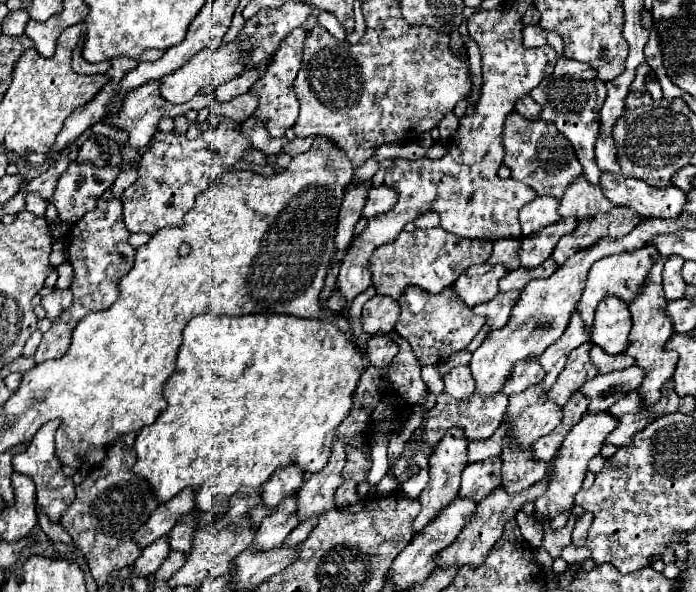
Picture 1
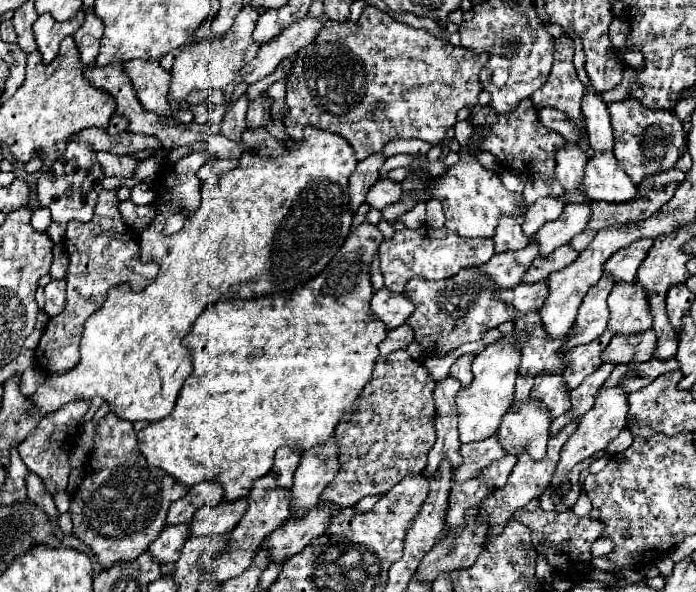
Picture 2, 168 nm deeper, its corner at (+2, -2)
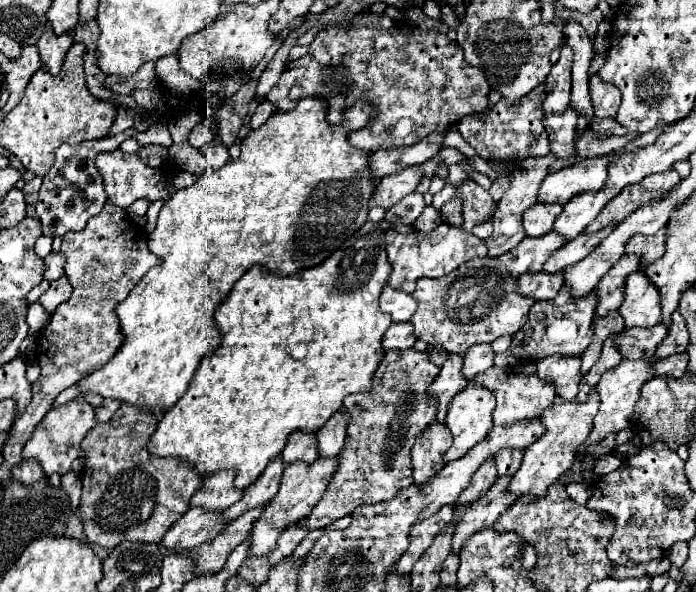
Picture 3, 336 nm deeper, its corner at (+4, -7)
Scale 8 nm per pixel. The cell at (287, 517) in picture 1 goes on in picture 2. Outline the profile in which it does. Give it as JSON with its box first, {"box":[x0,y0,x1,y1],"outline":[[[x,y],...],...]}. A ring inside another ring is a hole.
{"box":[292,436,338,512],"outline":[[[330,436],[326,444],[314,446],[302,454],[302,462],[294,474],[292,510],[304,512],[314,506],[334,474],[338,474],[338,440]]]}

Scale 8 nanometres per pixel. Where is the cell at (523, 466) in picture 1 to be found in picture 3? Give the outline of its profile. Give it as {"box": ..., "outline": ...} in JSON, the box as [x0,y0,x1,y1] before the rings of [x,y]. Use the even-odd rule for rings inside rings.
{"box":[472,367,556,425],"outline":[[[492,367],[486,373],[476,375],[472,381],[494,391],[494,395],[496,395],[494,425],[514,425],[514,423],[538,419],[548,407],[552,407],[552,403],[556,399],[554,387],[546,381],[540,381],[536,375],[520,375],[520,373],[512,373],[512,371],[506,371],[506,369]]]}

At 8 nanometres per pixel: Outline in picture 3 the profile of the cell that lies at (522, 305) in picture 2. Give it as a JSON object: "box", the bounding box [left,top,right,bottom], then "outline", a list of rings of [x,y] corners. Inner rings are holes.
{"box":[518,273,564,301],"outline":[[[534,273],[534,275],[522,275],[518,279],[518,291],[520,295],[528,295],[536,301],[554,299],[560,287],[564,285],[562,273]]]}

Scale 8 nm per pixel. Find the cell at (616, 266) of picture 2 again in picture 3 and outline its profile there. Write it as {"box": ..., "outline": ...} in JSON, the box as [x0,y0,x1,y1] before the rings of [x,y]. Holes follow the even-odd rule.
{"box":[626,227,666,271],"outline":[[[666,227],[660,229],[656,235],[636,235],[626,243],[626,253],[634,253],[640,257],[640,271],[648,267],[648,263],[654,263],[654,259],[664,253],[664,239],[666,239]]]}

